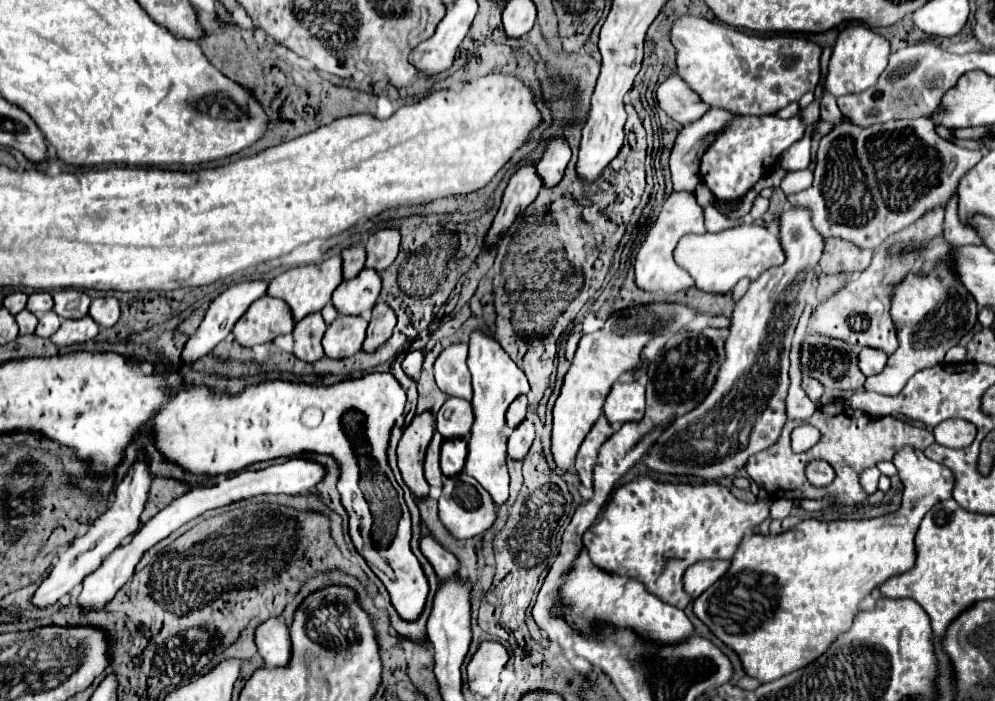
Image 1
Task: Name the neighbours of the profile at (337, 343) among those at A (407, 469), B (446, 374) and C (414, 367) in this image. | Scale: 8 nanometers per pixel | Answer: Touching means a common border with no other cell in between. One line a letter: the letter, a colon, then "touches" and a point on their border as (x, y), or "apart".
A: apart
B: apart
C: apart

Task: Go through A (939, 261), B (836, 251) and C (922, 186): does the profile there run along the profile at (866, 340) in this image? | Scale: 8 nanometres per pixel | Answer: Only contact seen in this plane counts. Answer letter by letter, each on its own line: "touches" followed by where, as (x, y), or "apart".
A: touches (890, 303)
B: touches (868, 265)
C: touches (909, 224)

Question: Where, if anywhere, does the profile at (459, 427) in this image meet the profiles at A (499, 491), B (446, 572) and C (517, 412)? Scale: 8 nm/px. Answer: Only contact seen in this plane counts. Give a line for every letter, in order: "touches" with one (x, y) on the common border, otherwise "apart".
A: touches (473, 418)
B: apart
C: apart

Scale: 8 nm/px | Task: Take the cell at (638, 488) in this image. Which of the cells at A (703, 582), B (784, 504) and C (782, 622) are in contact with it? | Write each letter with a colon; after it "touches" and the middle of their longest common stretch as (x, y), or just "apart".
A: touches (692, 564)
B: touches (769, 509)
C: touches (741, 542)

